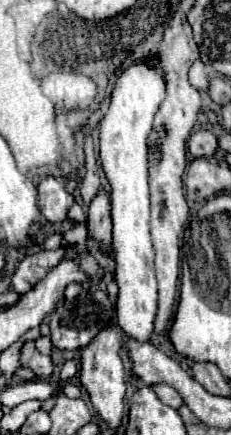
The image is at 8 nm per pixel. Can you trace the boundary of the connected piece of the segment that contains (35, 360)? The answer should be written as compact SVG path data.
M34 343L30 345L24 345L24 349L22 349L22 353L32 353L32 357L30 357L30 361L26 361L24 359L24 355L22 355L22 359L20 359L20 363L24 363L24 365L30 365L32 363L32 371L38 375L38 379L48 379L50 375L52 375L52 371L54 371L54 365L52 365L52 359L50 357L46 357L46 355L42 355L42 353L38 353L38 349L34 347Z

